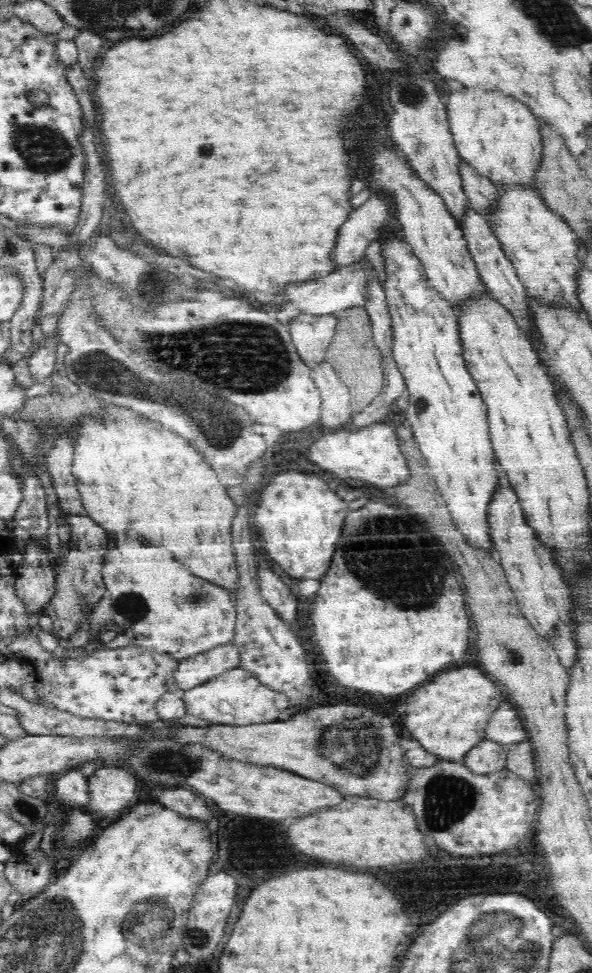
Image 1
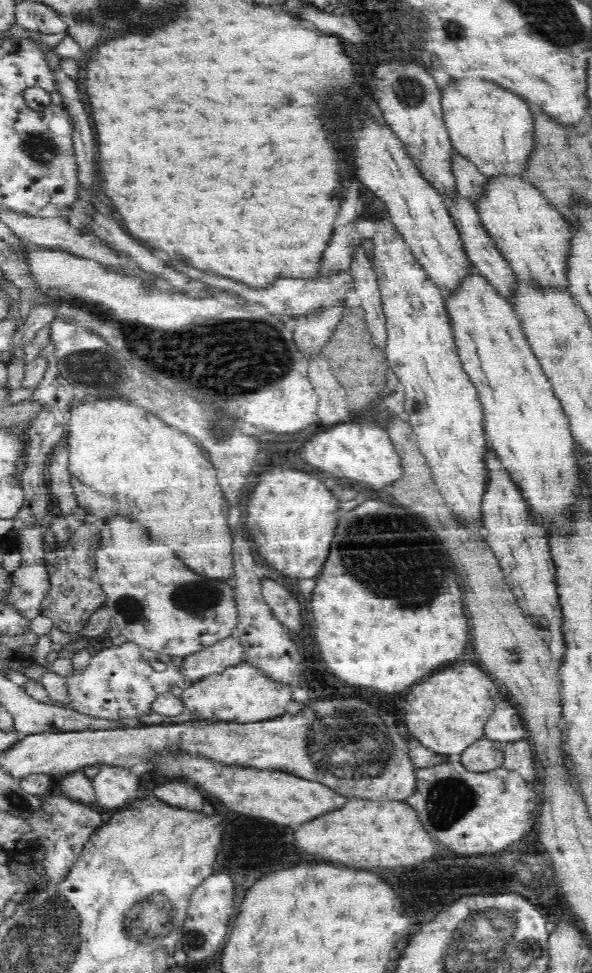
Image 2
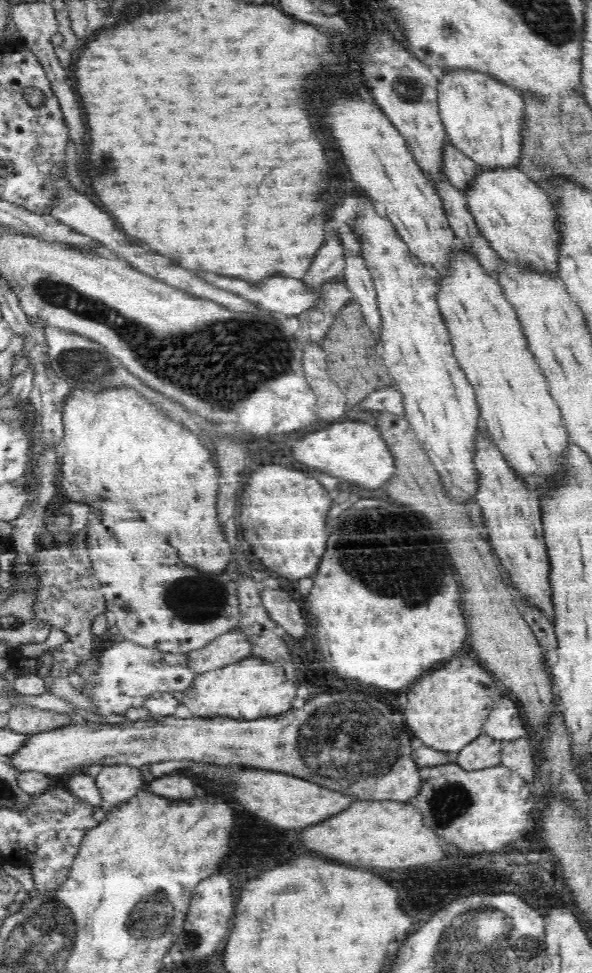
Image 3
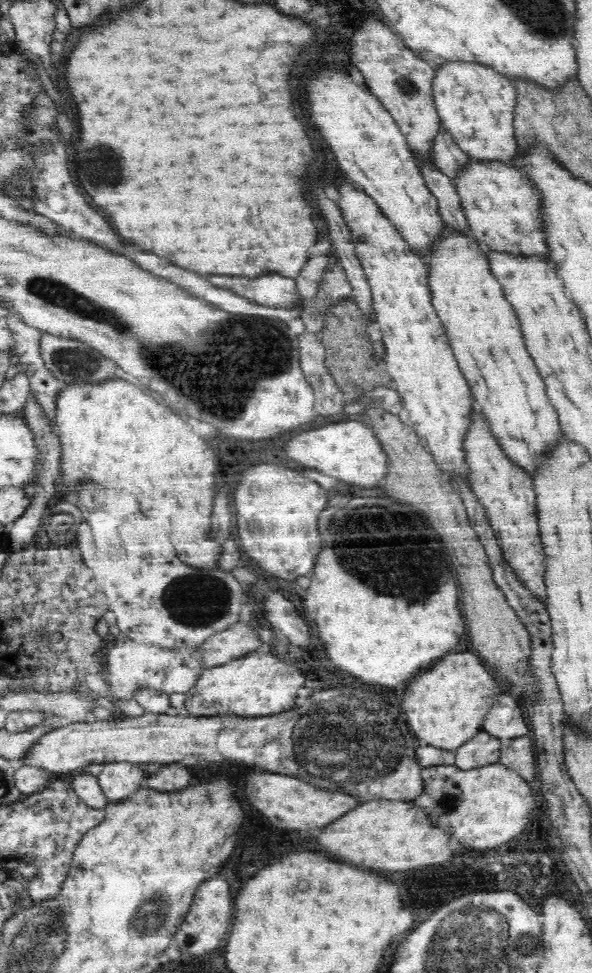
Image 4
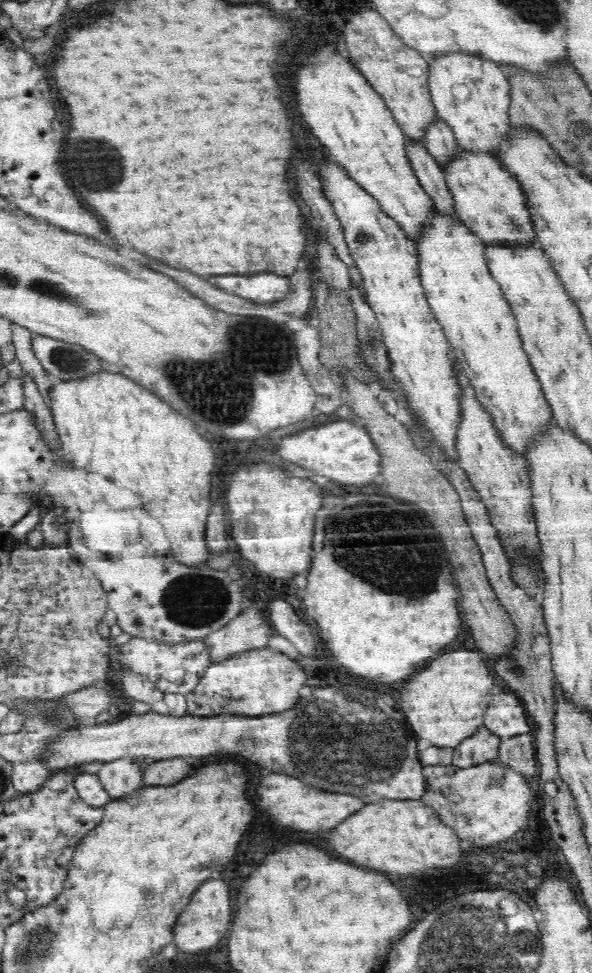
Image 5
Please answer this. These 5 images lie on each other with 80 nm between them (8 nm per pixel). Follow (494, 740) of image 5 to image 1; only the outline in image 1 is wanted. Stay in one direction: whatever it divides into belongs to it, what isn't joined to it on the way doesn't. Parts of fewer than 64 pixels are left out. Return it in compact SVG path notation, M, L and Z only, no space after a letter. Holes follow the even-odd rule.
M484 740L470 749L465 758L465 765L477 775L495 773L507 768L508 751L509 745Z

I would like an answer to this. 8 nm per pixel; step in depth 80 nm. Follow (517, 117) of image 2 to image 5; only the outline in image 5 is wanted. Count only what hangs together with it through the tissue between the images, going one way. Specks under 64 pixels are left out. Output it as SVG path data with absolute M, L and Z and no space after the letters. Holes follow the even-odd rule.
M454 53L430 61L431 77L429 89L438 119L452 129L460 148L468 153L482 153L485 156L500 158L511 145L511 104L512 91L508 75L488 61L479 57L464 56ZM456 84L466 84L470 96L464 100L460 96L452 96L452 88Z

